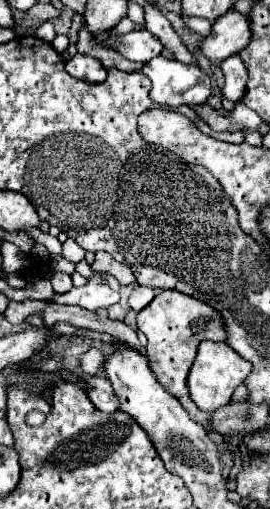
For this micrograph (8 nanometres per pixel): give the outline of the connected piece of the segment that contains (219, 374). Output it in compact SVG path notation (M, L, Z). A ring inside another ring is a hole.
M201 341L199 349L197 349L197 357L195 363L189 371L189 393L191 399L195 401L195 405L203 411L215 411L223 405L227 405L227 401L231 401L233 391L237 389L237 385L241 385L247 375L251 373L251 363L245 361L243 357L239 357L239 353L235 353L225 341Z

